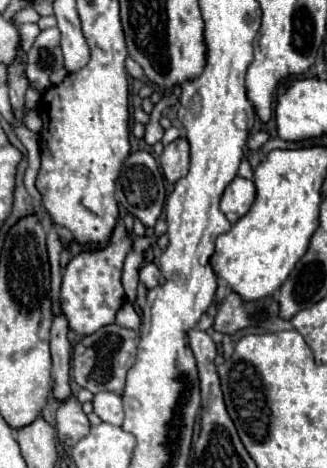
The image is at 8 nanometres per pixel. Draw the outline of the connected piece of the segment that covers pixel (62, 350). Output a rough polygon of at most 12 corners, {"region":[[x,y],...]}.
{"region":[[61,311],[51,327],[53,395],[65,401],[69,387],[69,323]]}

